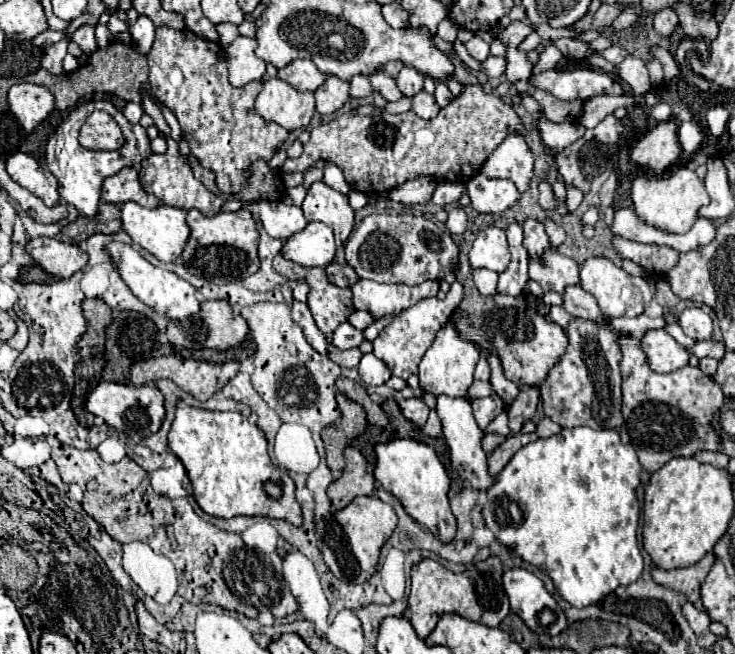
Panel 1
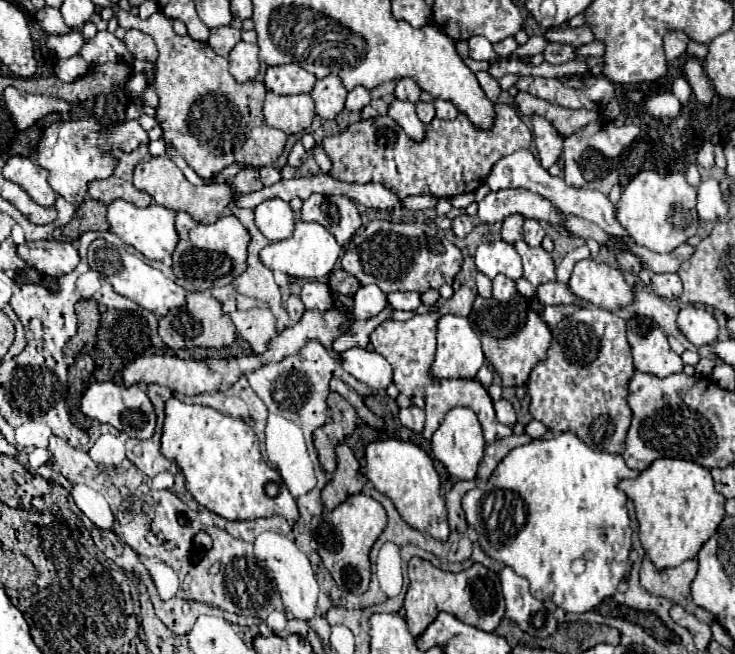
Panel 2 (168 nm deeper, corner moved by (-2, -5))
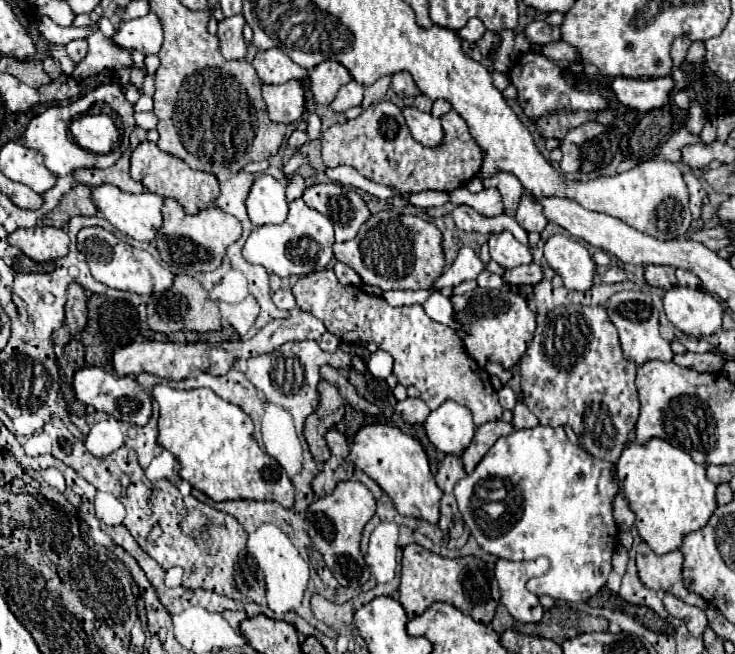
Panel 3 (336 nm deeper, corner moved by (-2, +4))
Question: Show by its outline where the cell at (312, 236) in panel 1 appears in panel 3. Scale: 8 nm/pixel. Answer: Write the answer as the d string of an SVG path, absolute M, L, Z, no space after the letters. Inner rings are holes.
M294 199L290 205L288 217L284 223L280 225L260 225L254 227L252 233L248 235L242 255L248 263L256 263L266 267L266 271L276 273L278 277L290 277L290 275L308 275L312 271L320 271L324 269L334 253L332 253L332 245L334 245L334 229L332 229L332 221L328 221L328 217L324 217L322 213L310 209L302 199ZM316 241L318 243L318 255L314 261L306 261L306 251L308 245Z

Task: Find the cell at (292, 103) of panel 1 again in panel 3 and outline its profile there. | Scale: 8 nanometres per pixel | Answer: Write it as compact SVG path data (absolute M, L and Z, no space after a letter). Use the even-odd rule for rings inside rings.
M296 79L280 85L264 85L262 97L272 123L292 123L304 115L304 91Z

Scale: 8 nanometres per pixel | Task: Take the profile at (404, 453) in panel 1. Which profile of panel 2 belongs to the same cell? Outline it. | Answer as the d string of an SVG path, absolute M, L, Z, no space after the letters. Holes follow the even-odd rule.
M382 440L366 446L366 466L362 474L374 484L374 488L386 494L400 516L416 530L430 534L436 540L446 540L450 536L448 512L444 498L440 494L440 476L434 468L432 458L416 444L404 440Z

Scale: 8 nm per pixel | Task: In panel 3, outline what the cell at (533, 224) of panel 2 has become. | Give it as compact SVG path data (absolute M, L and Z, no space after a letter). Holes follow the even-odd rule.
M524 193L520 203L518 203L518 209L516 209L516 215L514 219L518 221L518 225L526 231L542 231L548 223L544 211L542 211L542 205L536 203L536 199L530 195L530 193Z

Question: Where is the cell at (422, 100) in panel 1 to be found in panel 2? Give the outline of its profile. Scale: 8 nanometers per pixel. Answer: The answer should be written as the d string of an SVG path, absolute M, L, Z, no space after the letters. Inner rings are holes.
M418 102L418 104L416 104L416 112L418 112L418 118L420 118L424 124L430 124L432 118L436 116L434 104L430 104L430 102Z

